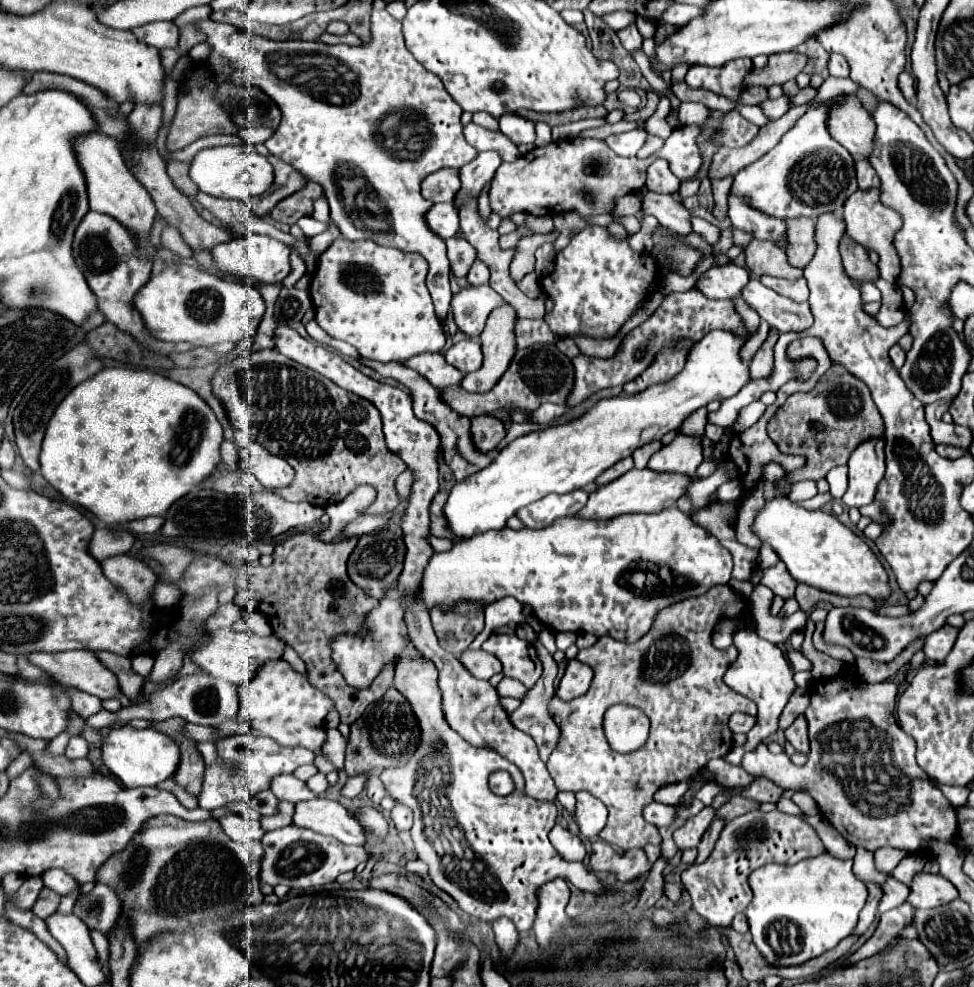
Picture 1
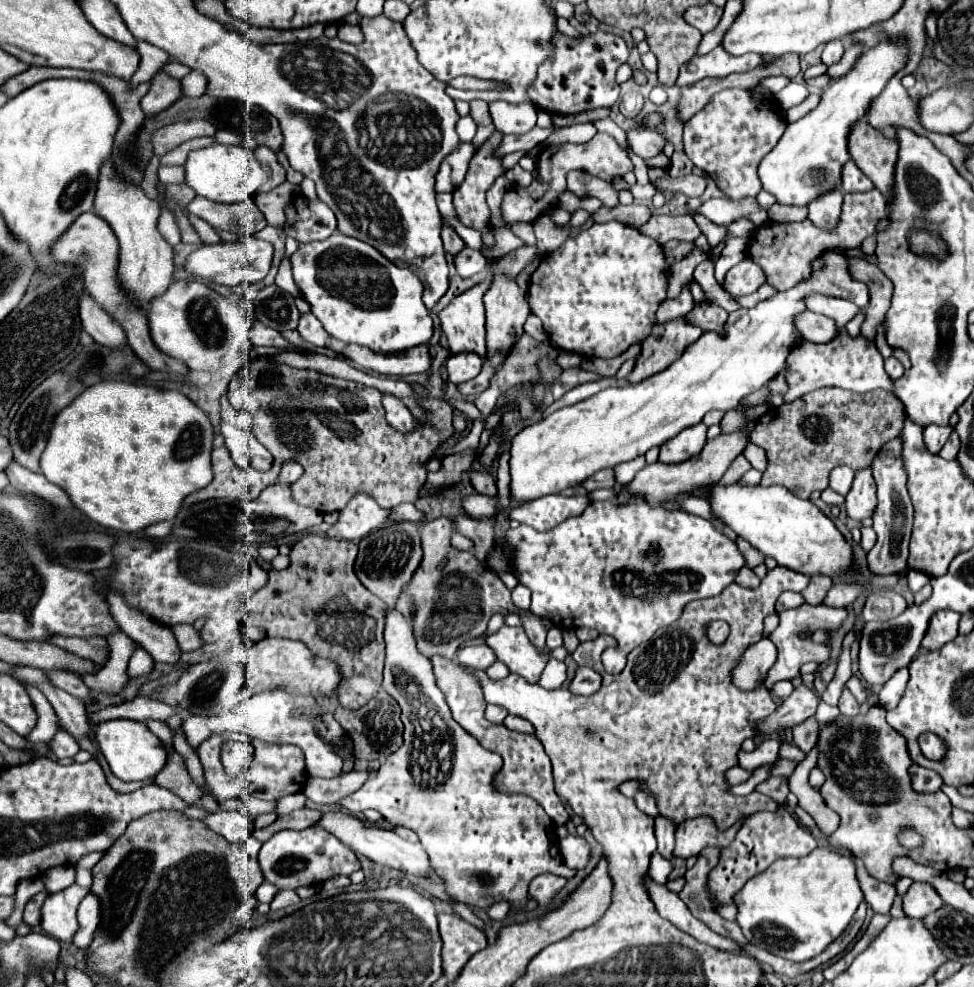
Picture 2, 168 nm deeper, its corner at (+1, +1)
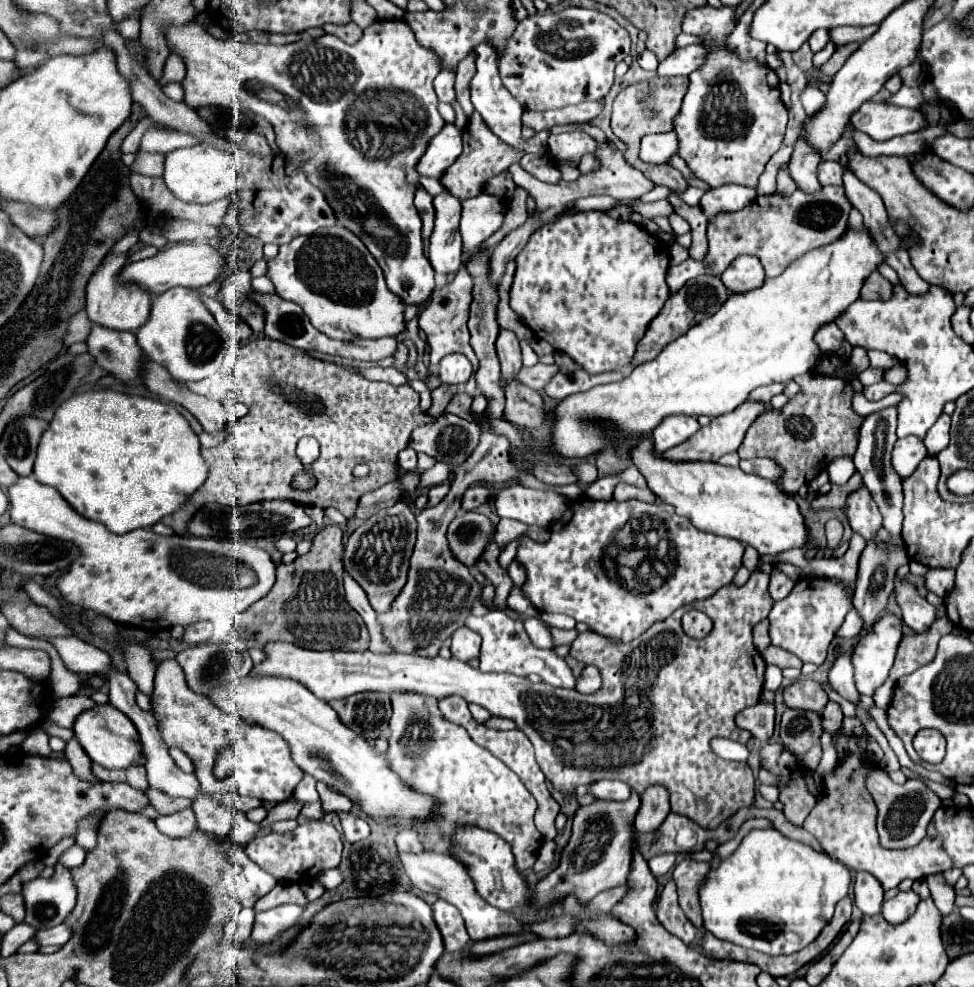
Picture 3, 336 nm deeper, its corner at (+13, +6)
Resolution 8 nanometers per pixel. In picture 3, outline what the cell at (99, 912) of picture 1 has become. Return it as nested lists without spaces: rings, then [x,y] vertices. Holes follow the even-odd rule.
[[[63,923],[63,925],[57,925],[53,929],[45,929],[43,933],[37,933],[35,937],[35,943],[39,947],[45,947],[45,945],[65,945],[69,941],[69,933],[71,929]]]

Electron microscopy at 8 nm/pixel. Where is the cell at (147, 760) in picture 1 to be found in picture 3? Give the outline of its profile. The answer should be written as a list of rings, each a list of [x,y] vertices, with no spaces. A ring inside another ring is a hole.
[[[95,705],[93,709],[83,711],[73,725],[75,737],[79,745],[85,749],[85,753],[91,757],[91,761],[107,767],[107,769],[125,769],[133,765],[133,761],[139,757],[139,733],[133,725],[133,721],[117,711],[113,705]]]

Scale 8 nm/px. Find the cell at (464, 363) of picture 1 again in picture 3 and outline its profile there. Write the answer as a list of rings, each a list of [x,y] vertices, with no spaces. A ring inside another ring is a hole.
[[[453,353],[447,355],[445,359],[441,359],[441,371],[439,371],[439,379],[447,385],[463,385],[469,381],[473,369],[471,363],[465,355]]]

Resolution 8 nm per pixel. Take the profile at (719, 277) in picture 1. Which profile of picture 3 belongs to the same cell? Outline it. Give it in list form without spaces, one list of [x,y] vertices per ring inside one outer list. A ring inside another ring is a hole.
[[[741,255],[725,269],[725,273],[721,275],[721,281],[731,293],[751,291],[761,287],[761,283],[765,281],[765,271],[757,257]]]

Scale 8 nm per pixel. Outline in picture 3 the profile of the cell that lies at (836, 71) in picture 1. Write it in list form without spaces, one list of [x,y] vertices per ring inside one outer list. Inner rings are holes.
[[[819,29],[817,33],[813,33],[813,37],[809,37],[811,51],[813,51],[813,53],[817,53],[819,49],[823,49],[823,47],[825,47],[825,43],[827,43],[827,39],[829,39],[827,29]]]

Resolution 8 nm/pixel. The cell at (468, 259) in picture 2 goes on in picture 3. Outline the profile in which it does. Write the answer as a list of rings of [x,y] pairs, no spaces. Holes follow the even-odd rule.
[[[443,191],[435,197],[435,227],[429,237],[429,263],[437,275],[453,275],[463,265],[461,235],[457,233],[461,217],[461,199]]]

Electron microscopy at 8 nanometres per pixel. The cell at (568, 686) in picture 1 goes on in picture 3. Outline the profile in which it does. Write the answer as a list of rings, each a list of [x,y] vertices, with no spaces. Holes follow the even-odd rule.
[[[589,665],[583,669],[581,677],[577,679],[577,691],[579,693],[595,693],[601,687],[601,675],[599,669]]]

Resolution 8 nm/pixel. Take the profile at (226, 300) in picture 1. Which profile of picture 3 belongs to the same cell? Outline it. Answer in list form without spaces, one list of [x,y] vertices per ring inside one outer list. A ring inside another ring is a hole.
[[[173,287],[155,297],[149,321],[137,331],[137,343],[147,357],[165,367],[177,381],[199,381],[213,375],[225,357],[227,337],[195,291]]]

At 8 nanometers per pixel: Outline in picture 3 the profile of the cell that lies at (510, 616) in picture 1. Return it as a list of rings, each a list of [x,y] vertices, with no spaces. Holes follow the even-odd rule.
[[[516,538],[513,542],[510,542],[507,547],[500,553],[499,555],[499,565],[503,567],[503,569],[507,570],[508,566],[514,560],[517,548],[520,544],[520,538]]]

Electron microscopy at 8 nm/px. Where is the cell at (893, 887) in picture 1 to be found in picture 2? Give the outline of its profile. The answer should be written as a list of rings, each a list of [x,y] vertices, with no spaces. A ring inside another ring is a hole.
[[[853,857],[856,866],[857,878],[861,884],[861,890],[865,894],[865,902],[879,914],[887,914],[893,906],[893,900],[897,896],[897,888],[887,882],[875,882],[867,872],[860,857]]]

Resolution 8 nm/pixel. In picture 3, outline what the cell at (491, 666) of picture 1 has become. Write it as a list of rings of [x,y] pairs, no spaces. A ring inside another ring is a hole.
[[[463,625],[461,629],[457,629],[457,633],[453,633],[451,653],[455,659],[469,661],[473,657],[479,657],[479,645],[481,645],[481,635]]]

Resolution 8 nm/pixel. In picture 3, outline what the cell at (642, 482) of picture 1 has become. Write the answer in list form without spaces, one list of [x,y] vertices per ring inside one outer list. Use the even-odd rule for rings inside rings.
[[[747,399],[743,401],[737,409],[733,409],[733,413],[725,413],[717,419],[711,419],[711,423],[707,427],[701,427],[689,441],[683,441],[681,445],[669,449],[665,453],[665,459],[671,459],[671,461],[717,461],[721,455],[725,453],[733,453],[737,451],[737,447],[741,445],[747,429],[751,427],[751,423],[765,411],[771,411],[773,407],[767,405],[767,403],[761,403],[761,401],[753,401],[753,399]]]

